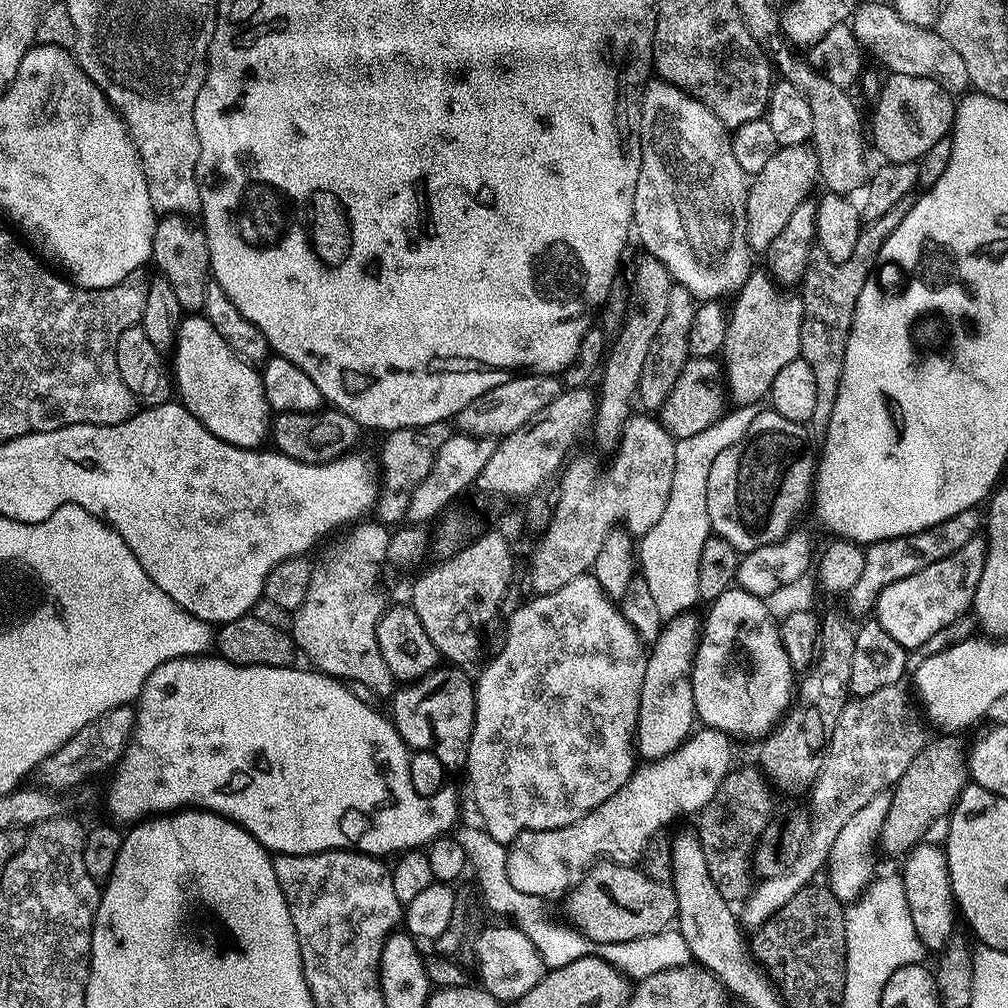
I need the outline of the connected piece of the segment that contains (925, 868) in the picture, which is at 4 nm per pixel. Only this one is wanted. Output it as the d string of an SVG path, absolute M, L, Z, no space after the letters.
M921 842L909 849L903 859L902 875L914 930L929 953L940 954L954 939L952 931L956 928L956 920L958 924L958 909L952 898L948 853L941 845L939 848L936 844L928 843Z

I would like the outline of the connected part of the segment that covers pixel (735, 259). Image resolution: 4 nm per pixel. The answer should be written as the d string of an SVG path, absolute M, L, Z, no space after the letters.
M659 78L653 79L645 87L640 102L640 149L642 150L642 166L638 170L638 186L634 190L634 210L632 211L632 226L634 236L640 239L640 244L647 255L658 258L666 266L666 270L672 275L673 281L680 284L686 290L690 290L692 295L705 300L720 300L724 295L735 294L746 282L746 278L754 270L753 253L748 246L746 234L746 198L748 197L748 185L750 177L747 172L738 166L734 159L732 149L732 137L729 129L725 128L724 123L717 118L702 102L695 100L691 94L684 91L679 84L671 83Z

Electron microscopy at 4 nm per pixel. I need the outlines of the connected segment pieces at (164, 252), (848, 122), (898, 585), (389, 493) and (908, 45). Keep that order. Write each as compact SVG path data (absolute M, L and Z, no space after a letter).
M184 214L161 215L156 221L151 259L151 263L156 264L155 271L170 282L181 309L188 314L196 314L203 309L210 283L208 236L203 227L192 220L195 219Z
M780 52L775 53L776 59L781 69L779 77L790 82L796 88L799 88L804 96L810 102L810 114L814 118L814 130L812 131L812 138L810 141L811 148L816 152L818 157L818 166L820 167L820 180L823 187L829 192L842 192L845 194L856 194L865 187L866 181L870 176L870 167L864 161L864 140L866 144L866 136L860 133L860 112L856 109L855 102L848 96L850 95L845 89L835 86L830 82L820 71L818 71L811 61L794 52Z
M983 535L975 536L962 550L954 550L950 558L942 558L918 574L910 574L910 578L902 578L902 582L894 582L882 590L876 600L874 618L898 642L898 646L909 650L922 646L938 630L950 626L960 616L965 615L973 607L978 590L978 582L982 578L982 566L986 562L988 545Z
M439 420L421 428L395 428L383 437L384 449L381 450L380 456L378 455L383 484L376 512L379 512L379 519L385 525L396 526L405 519L412 501L412 492L430 474L436 455L453 434L453 425L447 420Z
M861 3L850 17L850 27L861 45L870 44L884 55L889 73L914 74L914 78L938 80L953 94L969 91L972 79L970 70L966 70L966 62L962 62L962 54L958 54L950 42L943 40L939 31L919 28L903 20L891 3Z

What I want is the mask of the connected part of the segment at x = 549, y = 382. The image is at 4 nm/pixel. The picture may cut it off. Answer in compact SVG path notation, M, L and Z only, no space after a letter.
M529 371L527 374L513 374L506 382L486 390L486 394L478 394L470 406L466 406L454 418L454 424L466 436L490 436L503 438L526 426L538 410L546 410L554 398L562 391L562 380L559 375L547 372Z

